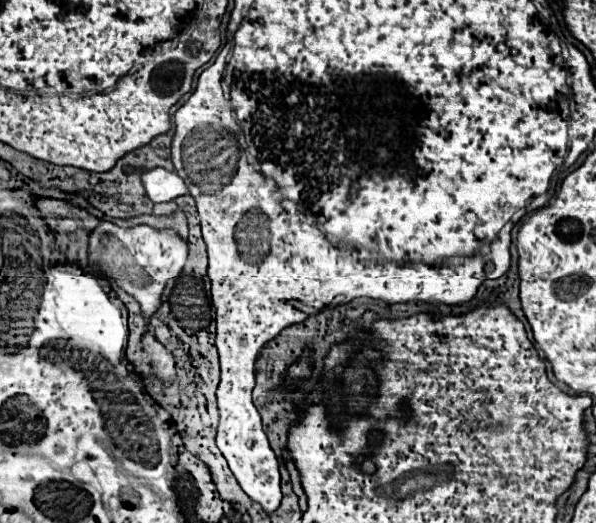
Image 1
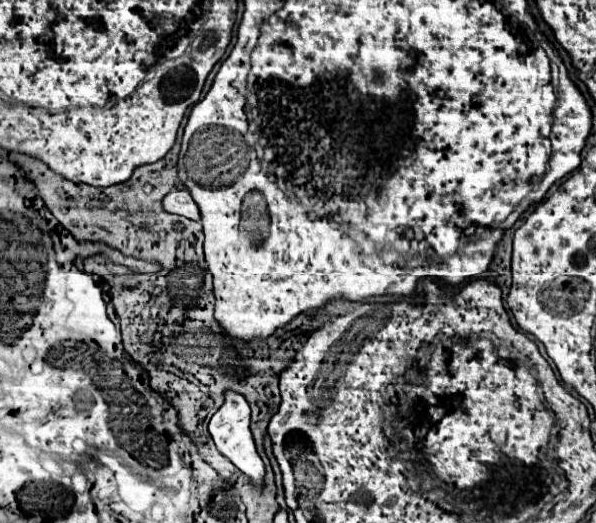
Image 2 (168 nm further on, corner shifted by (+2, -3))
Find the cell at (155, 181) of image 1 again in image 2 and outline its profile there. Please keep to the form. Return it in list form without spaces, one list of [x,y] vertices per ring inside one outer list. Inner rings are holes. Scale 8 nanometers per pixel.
[[[171,189],[171,191],[163,197],[163,209],[169,211],[169,213],[183,215],[183,217],[193,219],[193,221],[199,219],[197,203],[193,201],[193,197],[189,195],[187,189]]]

